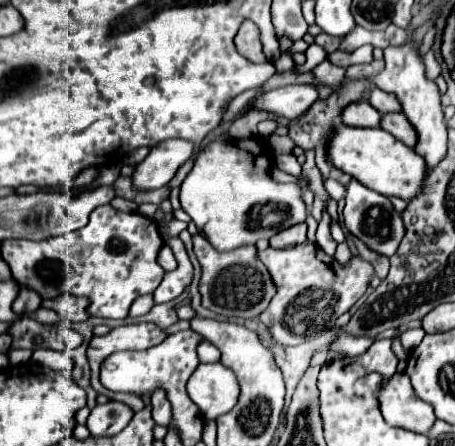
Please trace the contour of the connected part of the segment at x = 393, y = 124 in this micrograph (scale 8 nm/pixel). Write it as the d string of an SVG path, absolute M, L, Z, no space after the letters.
M386 113L386 115L382 115L380 127L386 129L388 133L392 133L398 141L402 141L408 147L414 147L418 143L416 129L412 127L412 123L406 119L404 113Z

